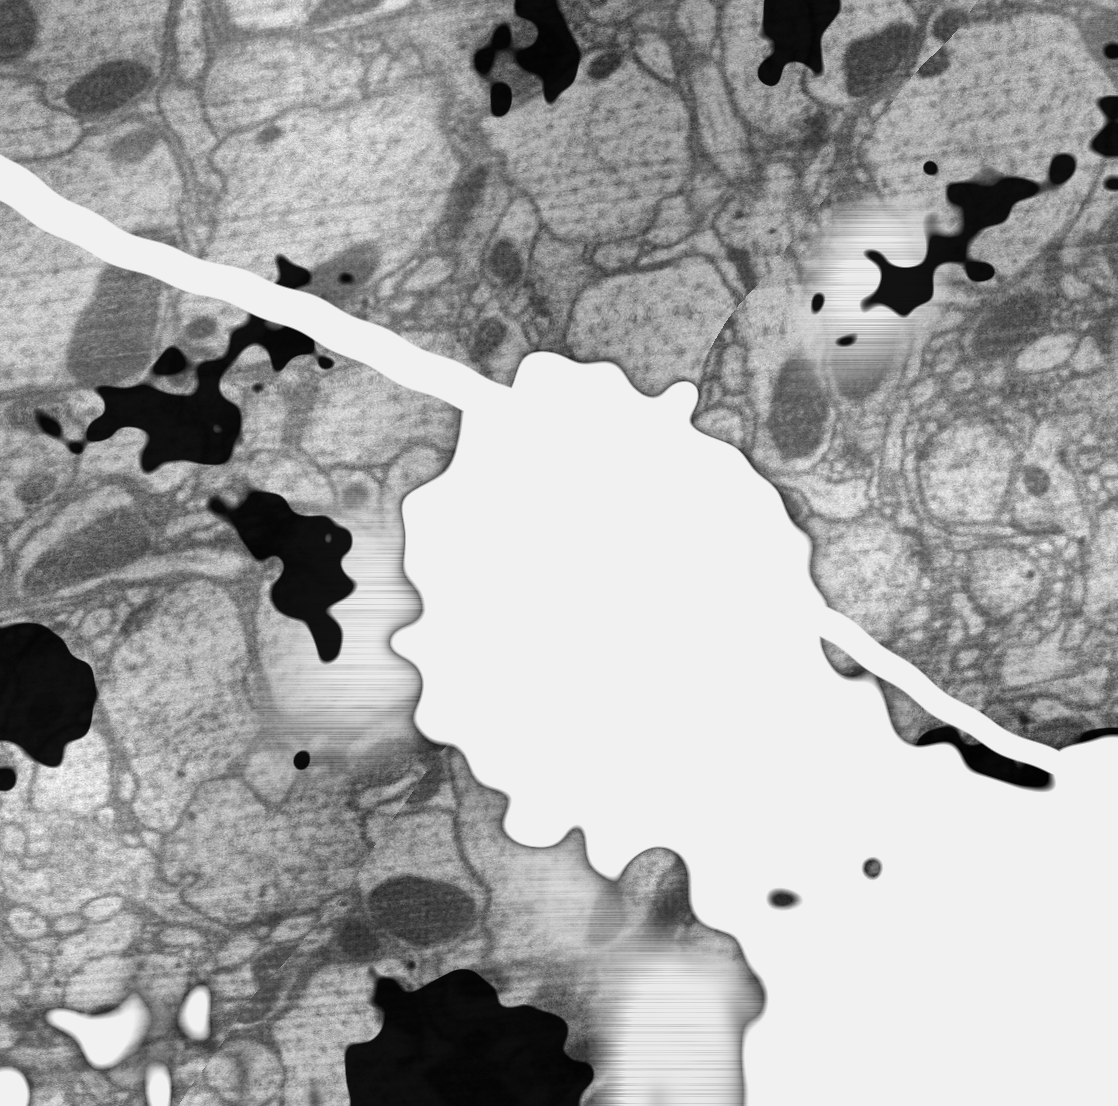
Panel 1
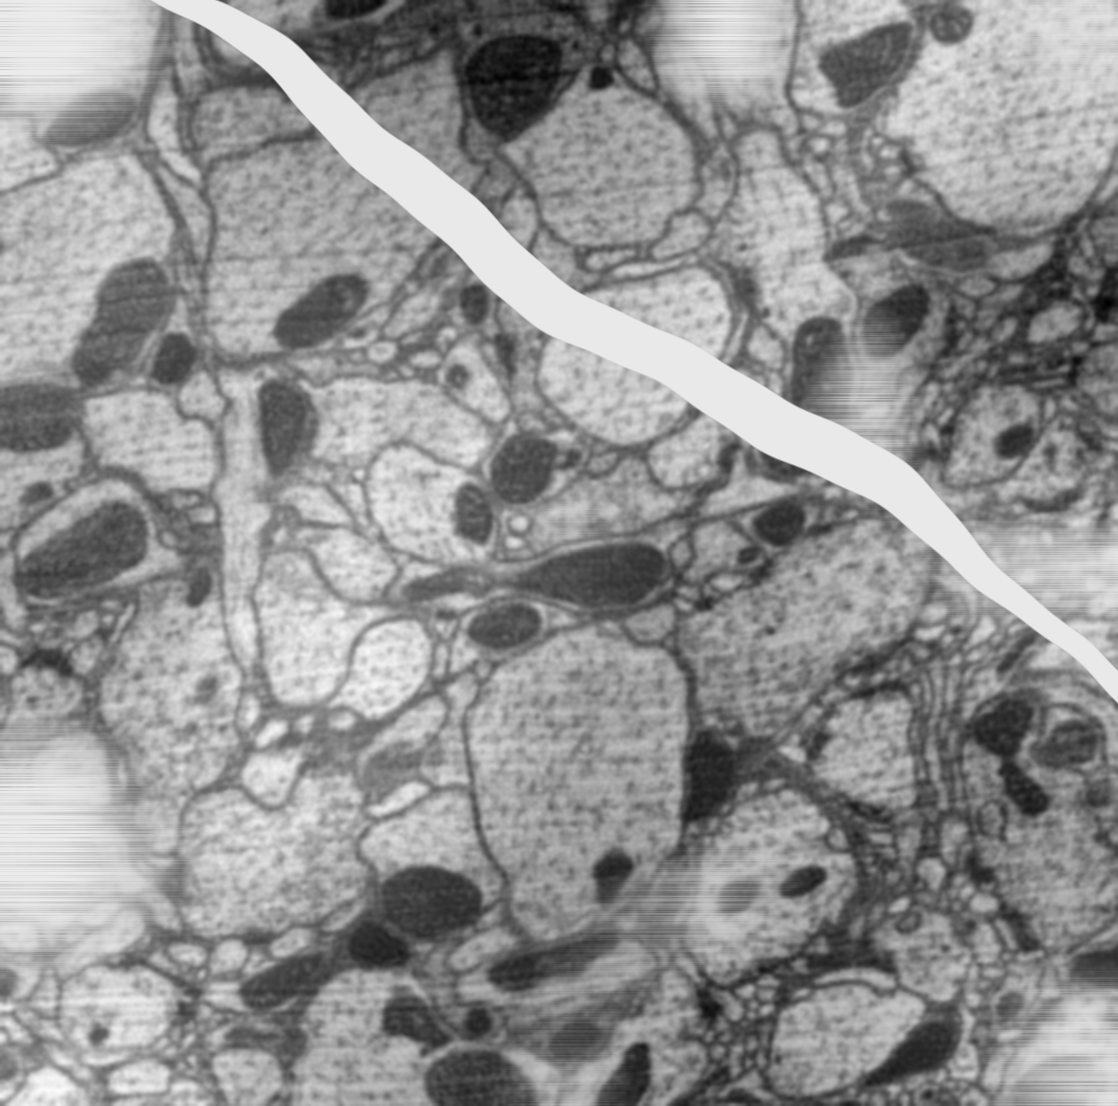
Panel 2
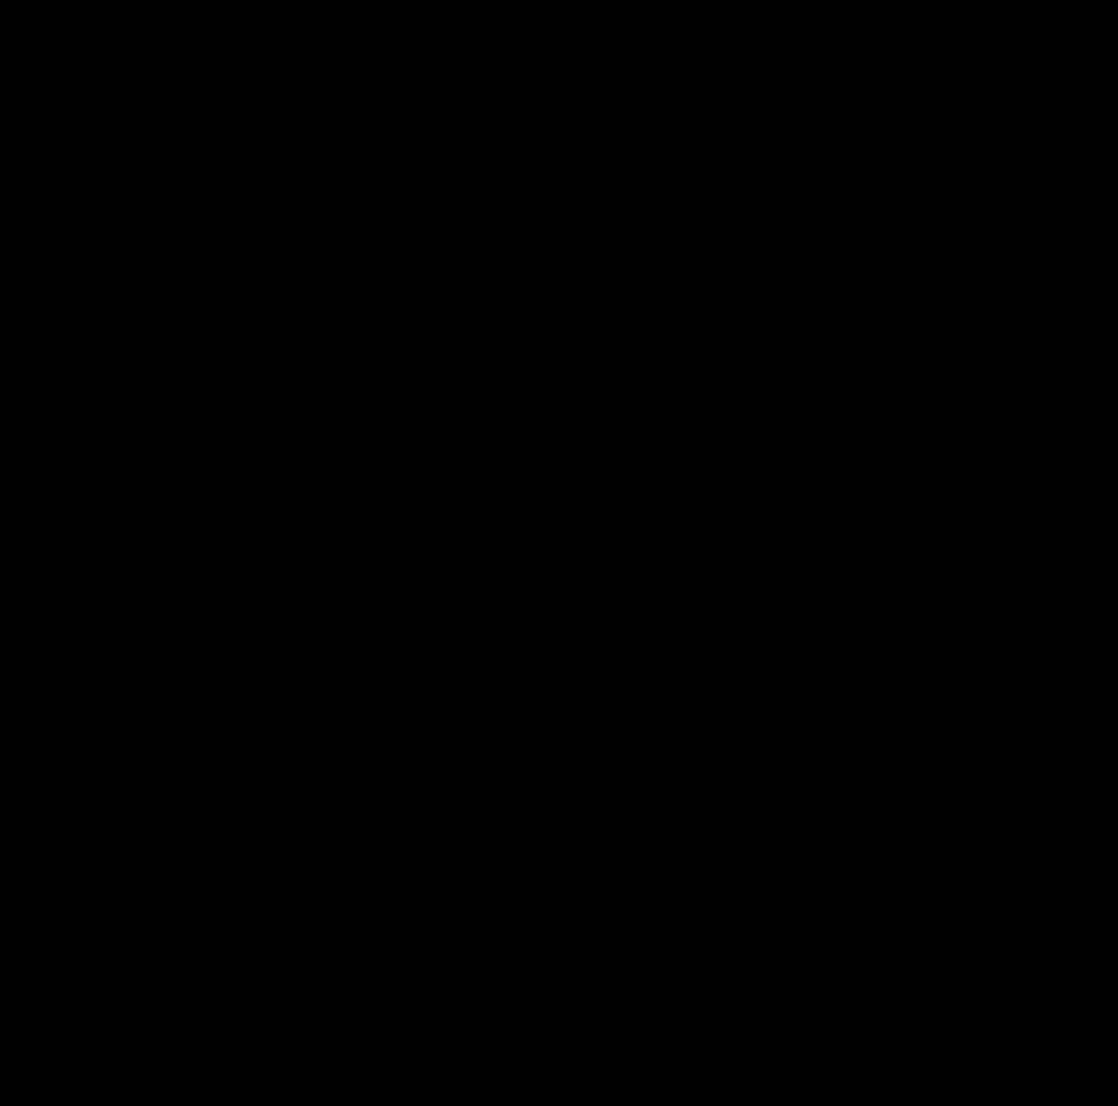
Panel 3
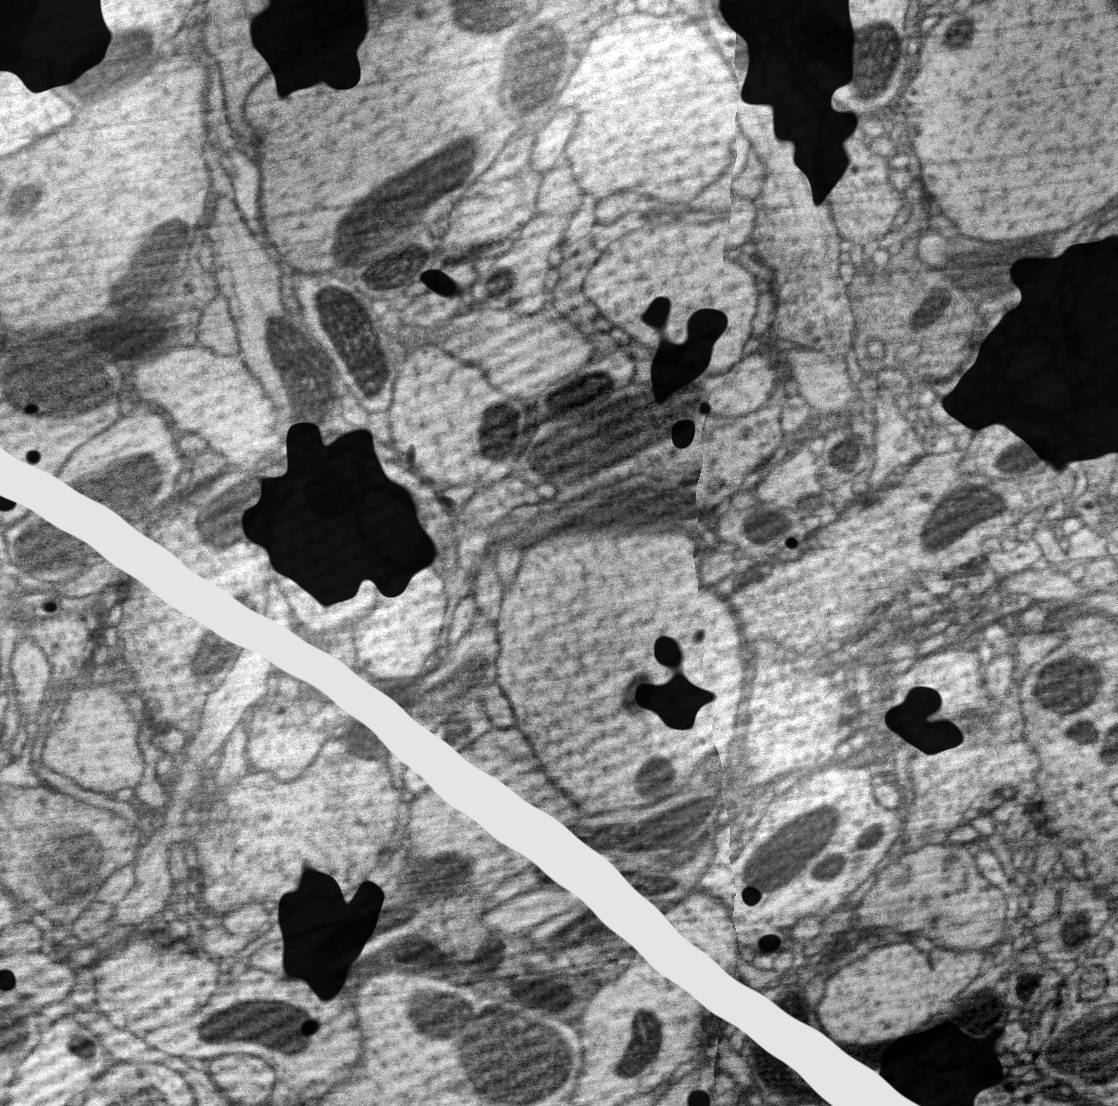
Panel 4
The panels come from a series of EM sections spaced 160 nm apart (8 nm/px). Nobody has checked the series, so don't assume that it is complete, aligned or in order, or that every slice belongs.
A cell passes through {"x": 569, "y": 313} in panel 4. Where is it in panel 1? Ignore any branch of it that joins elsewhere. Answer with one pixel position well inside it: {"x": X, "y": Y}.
{"x": 556, "y": 272}

